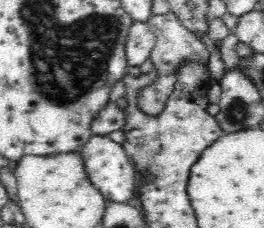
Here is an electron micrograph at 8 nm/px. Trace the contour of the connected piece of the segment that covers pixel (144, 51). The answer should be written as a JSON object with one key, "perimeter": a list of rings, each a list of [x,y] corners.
{"perimeter":[[[133,20],[125,40],[125,67],[139,67],[143,65],[149,59],[155,42],[149,24]]]}

